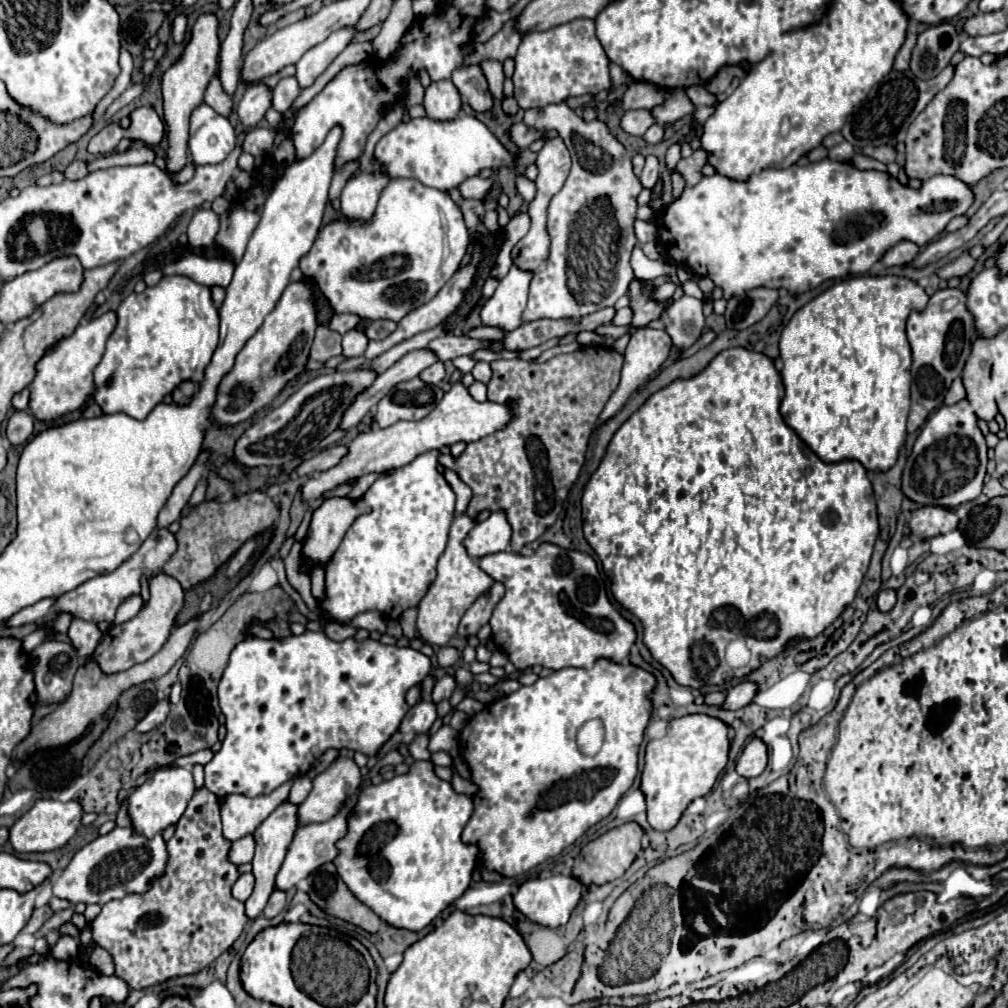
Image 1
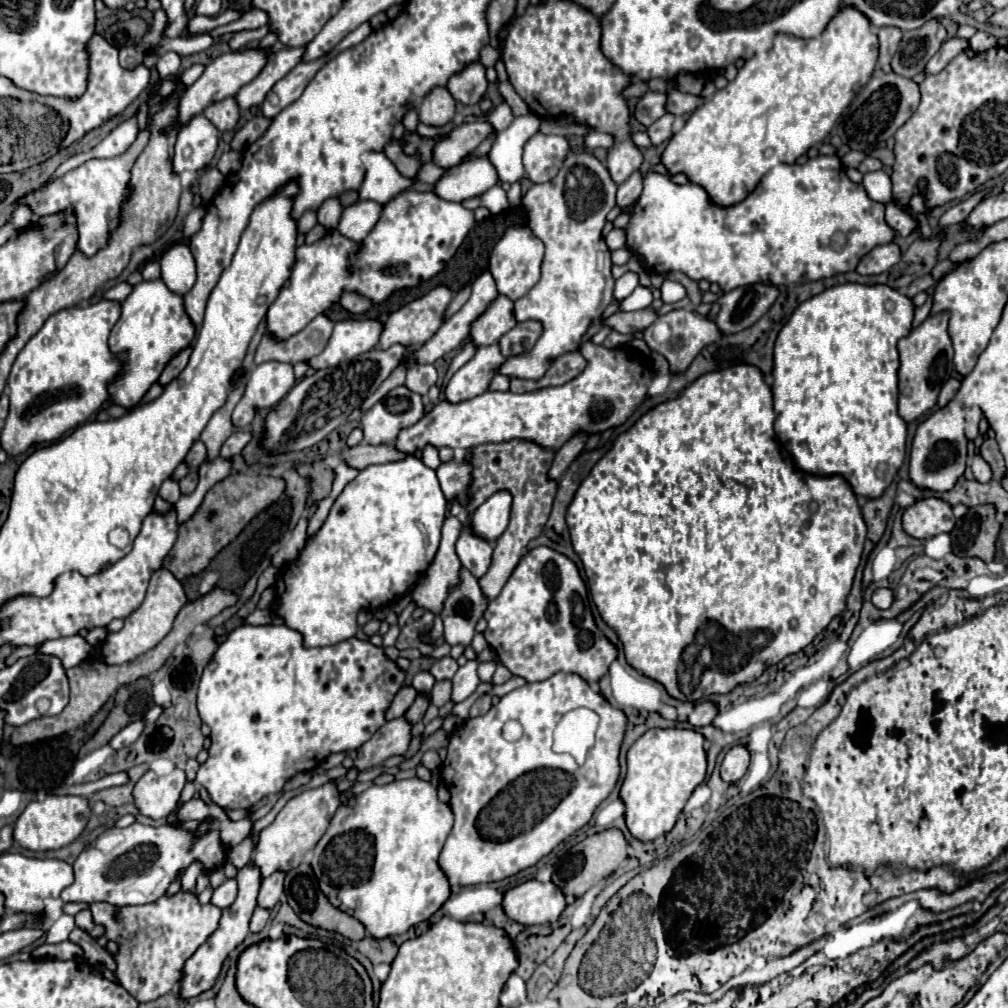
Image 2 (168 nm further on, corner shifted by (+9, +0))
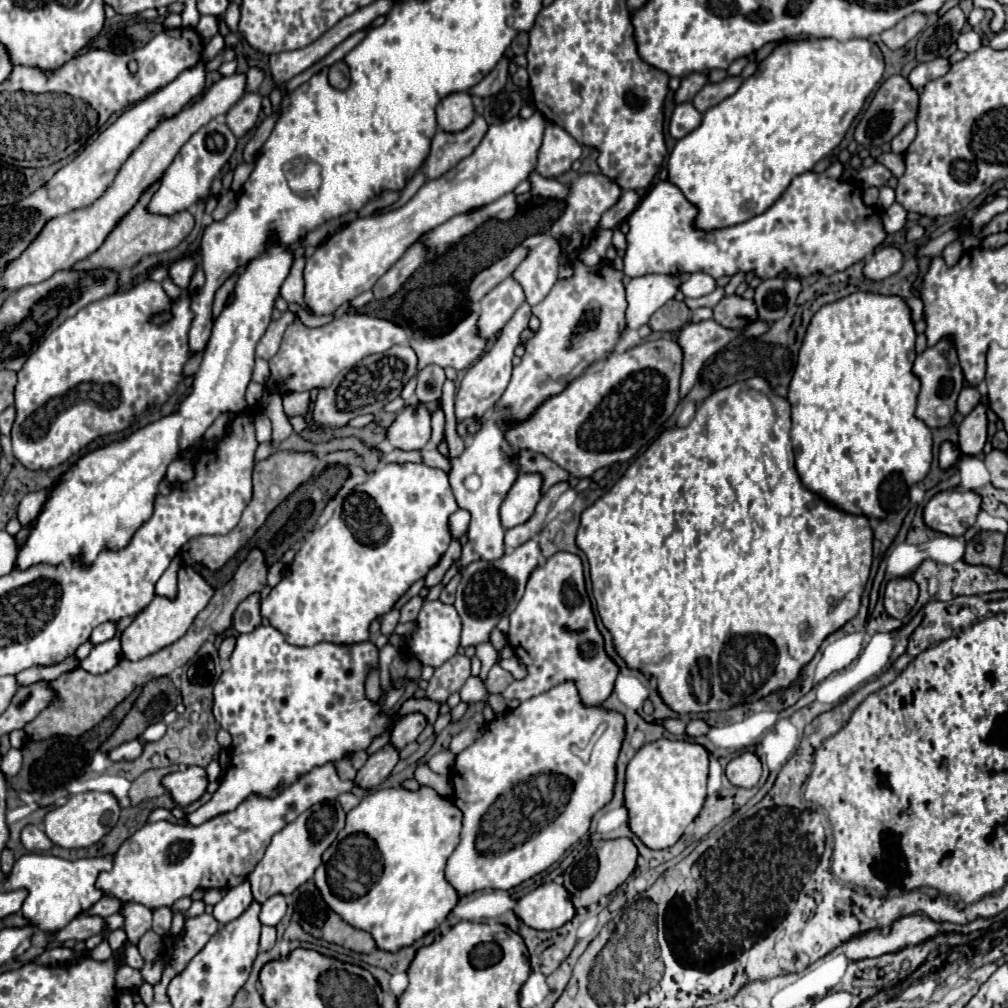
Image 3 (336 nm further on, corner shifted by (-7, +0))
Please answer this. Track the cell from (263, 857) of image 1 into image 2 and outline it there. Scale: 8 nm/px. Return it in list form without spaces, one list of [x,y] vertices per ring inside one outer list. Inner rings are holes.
[[[250,862],[248,866],[244,866],[242,870],[238,870],[238,898],[234,900],[232,906],[228,906],[220,918],[220,928],[210,936],[210,940],[198,948],[198,952],[188,960],[188,964],[184,966],[184,980],[180,982],[182,986],[182,996],[184,998],[190,998],[190,996],[198,996],[200,992],[208,990],[214,986],[216,978],[218,978],[218,972],[222,968],[222,962],[224,958],[246,938],[246,934],[250,932],[248,930],[248,924],[250,924],[250,918],[252,918],[252,912],[256,908],[256,896],[258,896],[258,890],[260,890],[260,882],[262,882],[262,876],[260,876],[260,870],[254,866],[254,862]]]

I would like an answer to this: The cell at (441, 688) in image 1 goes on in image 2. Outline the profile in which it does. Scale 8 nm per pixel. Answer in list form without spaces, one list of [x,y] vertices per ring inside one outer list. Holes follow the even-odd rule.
[[[418,694],[418,698],[414,700],[414,704],[406,710],[406,718],[412,722],[412,724],[416,724],[418,720],[422,720],[422,716],[424,716],[424,712],[426,712],[426,708],[430,706],[430,698],[426,696],[426,694]]]

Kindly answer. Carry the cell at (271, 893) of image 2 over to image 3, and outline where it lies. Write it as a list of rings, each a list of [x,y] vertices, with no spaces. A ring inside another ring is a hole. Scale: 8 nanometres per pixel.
[[[272,896],[272,900],[266,900],[262,904],[260,922],[264,926],[276,926],[284,914],[286,914],[286,898],[284,896]]]

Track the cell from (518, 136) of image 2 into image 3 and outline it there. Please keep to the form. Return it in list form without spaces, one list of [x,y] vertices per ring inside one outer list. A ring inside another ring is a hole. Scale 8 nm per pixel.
[[[538,172],[530,174],[530,182],[532,182],[532,194],[534,196],[566,200],[568,194],[570,194],[570,184],[564,184],[564,182],[558,182],[558,180],[546,180]]]

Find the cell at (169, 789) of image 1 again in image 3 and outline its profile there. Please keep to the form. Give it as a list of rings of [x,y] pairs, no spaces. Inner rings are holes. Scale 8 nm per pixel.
[[[190,766],[184,772],[174,772],[172,776],[166,776],[164,786],[170,790],[178,806],[188,806],[202,798],[208,788],[208,776],[204,768]]]

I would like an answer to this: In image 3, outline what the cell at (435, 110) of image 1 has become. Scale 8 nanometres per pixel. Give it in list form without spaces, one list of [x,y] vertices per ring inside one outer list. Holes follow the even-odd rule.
[[[466,92],[446,96],[436,108],[436,120],[438,126],[446,132],[460,132],[468,128],[468,124],[474,120],[472,96]]]

